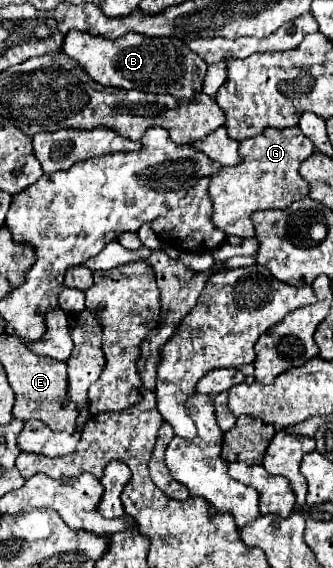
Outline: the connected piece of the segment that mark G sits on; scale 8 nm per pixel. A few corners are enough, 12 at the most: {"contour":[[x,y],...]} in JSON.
{"contour":[[298,126],[240,142],[210,180],[212,224],[252,238],[254,210],[308,194]]}

